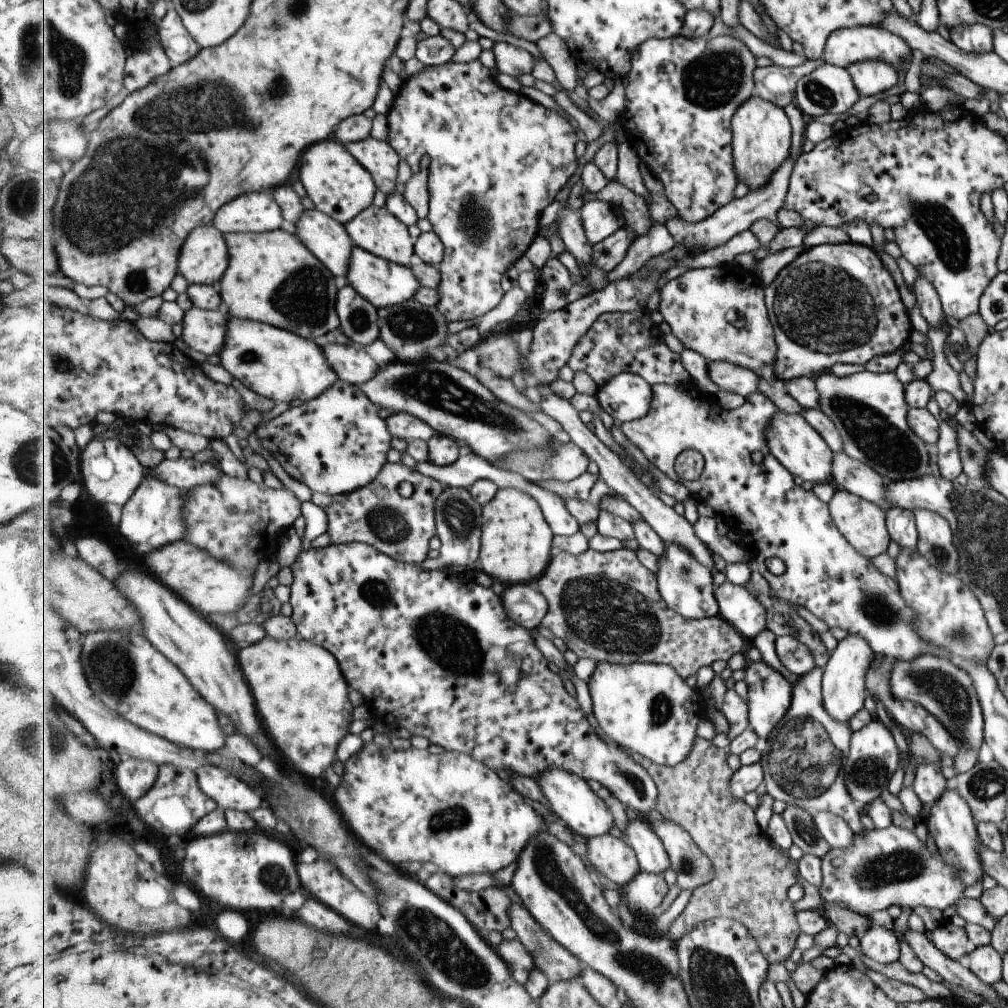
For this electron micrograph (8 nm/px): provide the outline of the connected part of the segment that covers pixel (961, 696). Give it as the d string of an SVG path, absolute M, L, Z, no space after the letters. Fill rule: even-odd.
M931 654L915 656L911 662L891 660L889 670L889 692L897 700L908 700L925 708L931 716L941 722L951 738L957 740L957 754L953 759L956 775L969 770L977 762L979 746L983 742L983 716L975 694L973 682L967 672L957 668L954 661Z

